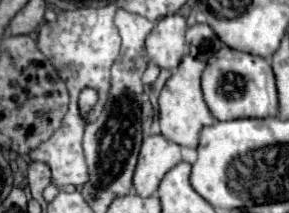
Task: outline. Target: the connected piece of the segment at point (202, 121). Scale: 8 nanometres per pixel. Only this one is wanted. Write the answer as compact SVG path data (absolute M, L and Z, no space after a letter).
M186 55L182 59L182 63L178 65L178 69L172 73L172 77L166 81L166 85L158 97L160 135L166 137L168 141L174 141L176 145L182 145L182 147L196 147L200 129L214 123L214 117L212 117L208 105L204 103L202 87L200 87L200 75L202 75L204 67L206 65L202 61L196 61L192 55Z

